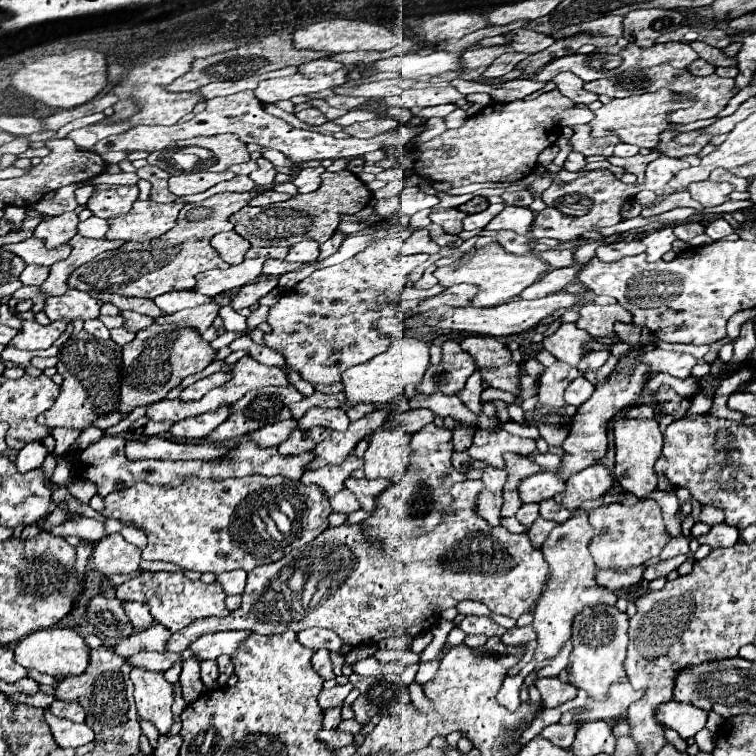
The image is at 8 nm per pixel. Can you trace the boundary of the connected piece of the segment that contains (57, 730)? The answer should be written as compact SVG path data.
M44 709L46 723L52 729L52 735L60 747L80 747L86 743L94 741L94 731L86 723L72 723L72 721L62 721L52 715L50 709Z

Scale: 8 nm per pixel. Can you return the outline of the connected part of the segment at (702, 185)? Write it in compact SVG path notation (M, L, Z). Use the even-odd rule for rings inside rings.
M700 181L700 183L690 183L688 191L694 201L702 203L704 207L714 207L714 205L728 201L728 195L730 195L730 191L734 191L734 187L730 183Z

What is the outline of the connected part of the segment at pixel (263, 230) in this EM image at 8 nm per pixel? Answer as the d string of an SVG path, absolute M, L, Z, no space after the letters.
M350 171L340 173L322 173L322 185L308 193L308 195L294 195L288 201L266 205L266 207L242 207L236 211L230 221L234 223L234 231L250 241L252 247L292 247L302 241L316 241L324 243L328 241L342 215L354 215L360 209L364 209L372 199L372 193L368 187Z

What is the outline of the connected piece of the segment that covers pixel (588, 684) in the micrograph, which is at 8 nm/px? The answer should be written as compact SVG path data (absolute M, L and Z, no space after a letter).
M596 605L588 607L582 613L574 617L572 625L572 653L568 663L570 683L578 689L584 689L592 699L604 699L608 693L608 687L612 683L618 683L624 673L624 659L626 659L626 647L628 647L628 615L618 611L610 605Z

